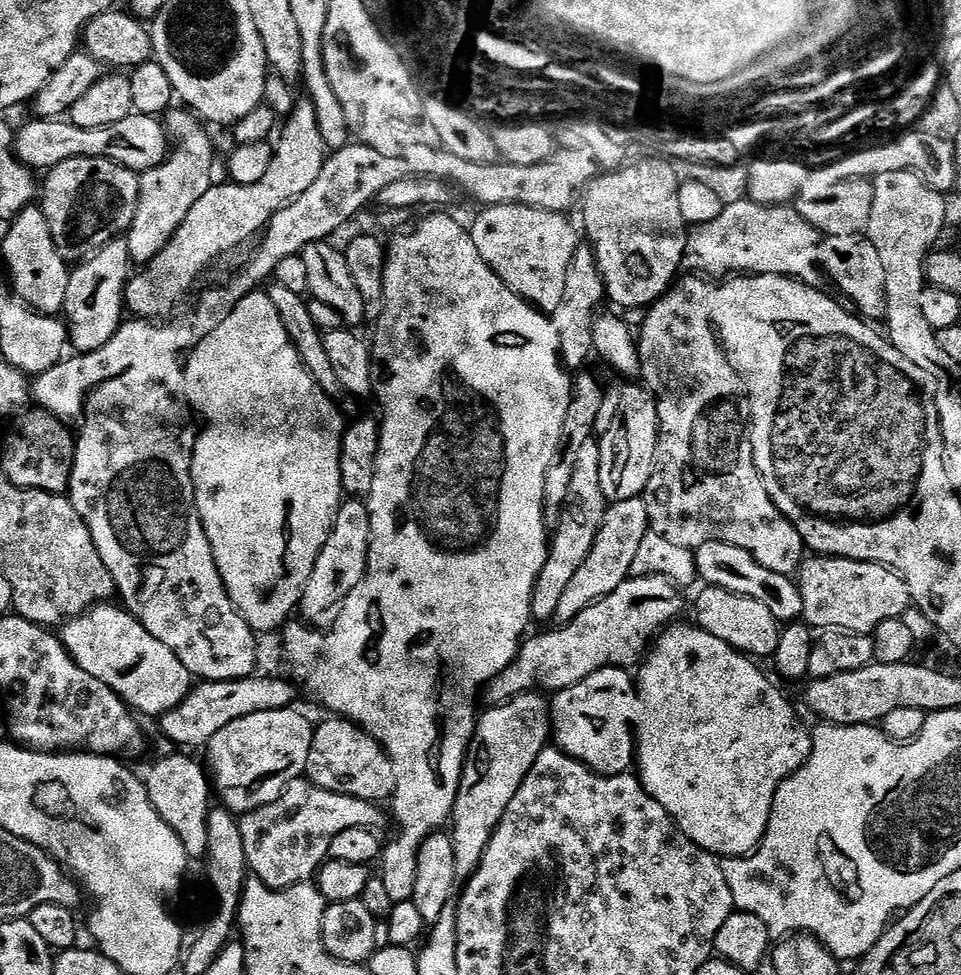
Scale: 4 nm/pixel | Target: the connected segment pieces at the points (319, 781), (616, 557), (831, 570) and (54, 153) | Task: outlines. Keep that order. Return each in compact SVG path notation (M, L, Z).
M328 718L324 725L317 727L310 742L310 758L306 758L306 778L314 786L322 790L330 790L334 794L346 794L350 798L362 798L373 802L387 801L396 788L396 775L392 769L392 759L384 752L369 732L343 718Z
M640 496L630 498L626 502L609 503L604 515L604 524L598 530L598 538L586 554L586 562L577 564L574 578L564 584L562 598L558 598L558 608L554 617L557 625L569 624L582 610L586 610L594 602L606 598L624 580L632 576L634 558L638 555L638 546L642 546L642 538L650 531L646 506Z
M813 555L798 573L802 594L802 620L813 630L873 633L887 620L899 620L913 603L902 576L882 564L848 560L846 557Z
M133 113L122 118L122 122L114 122L110 126L94 126L83 128L72 123L68 118L53 118L41 120L32 118L24 129L17 131L14 136L14 151L17 158L26 167L39 170L50 170L70 158L102 158L113 164L121 164L123 168L143 174L157 168L167 159L170 151L170 136L165 125L154 116Z

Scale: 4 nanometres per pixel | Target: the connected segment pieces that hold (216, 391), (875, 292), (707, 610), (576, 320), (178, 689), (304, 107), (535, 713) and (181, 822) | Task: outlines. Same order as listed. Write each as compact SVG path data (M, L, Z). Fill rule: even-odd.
M255 290L249 293L248 296L242 298L241 301L233 308L233 312L229 314L224 322L209 337L206 337L203 342L197 345L196 348L191 350L190 355L187 357L186 363L183 365L184 369L184 394L188 397L188 403L195 415L200 416L204 419L204 428L202 424L202 431L197 435L196 438L196 449L192 452L192 477L194 478L194 494L196 495L196 505L198 506L198 514L200 515L200 521L202 526L206 530L206 538L210 542L212 547L212 553L214 554L214 562L218 566L220 571L220 577L222 582L226 586L228 591L228 597L232 599L233 609L238 613L241 621L245 620L250 627L256 632L272 632L276 627L279 629L281 625L289 619L288 615L292 611L294 613L299 609L300 602L303 598L303 592L306 590L307 582L310 581L311 572L315 568L315 563L318 562L319 552L322 551L323 547L326 546L327 538L331 534L332 527L335 526L335 516L340 510L340 505L345 499L346 493L342 486L342 470L340 469L340 458L342 455L342 445L345 443L344 429L346 427L346 420L340 417L340 412L336 409L337 401L333 397L327 396L327 394L321 390L318 386L318 382L314 382L314 378L306 370L306 366L300 360L298 350L294 350L294 346L290 342L290 334L286 334L286 326L282 326L282 318L278 318L278 310L274 310L274 302L270 302L267 291Z
M863 235L859 236L830 236L820 241L820 266L829 281L840 287L841 297L849 296L856 305L855 311L869 321L883 321L888 315L888 283L886 270L882 266L882 258L878 258L878 250Z
M704 586L701 589L701 592L696 596L696 617L694 617L699 628L714 634L714 638L722 638L722 642L734 646L739 652L743 652L749 657L766 656L766 658L772 658L774 656L778 650L782 624L781 621L774 618L774 614L770 614L770 610L766 610L766 606L762 606L762 602L758 602L754 598L746 598L742 594L734 594L725 588Z
M584 242L579 245L570 262L570 270L566 278L566 294L562 298L562 306L554 313L554 323L558 330L560 358L565 369L580 368L593 355L594 322L598 315L600 303L605 303L606 293L604 279L600 276L596 255L592 253L591 244Z
M100 602L81 616L73 616L63 625L62 643L86 674L94 674L94 678L106 682L106 686L120 695L129 709L135 710L141 717L159 718L188 697L194 687L194 677L165 644L158 642L154 634L140 625L127 608L115 608L114 605L112 602Z
M310 99L297 101L285 119L279 136L273 147L270 167L258 182L249 186L218 182L194 202L193 209L186 214L174 238L140 270L138 276L133 275L129 279L128 287L124 290L129 313L139 319L169 319L214 260L238 249L254 236L256 238L274 213L300 197L314 184L328 157L328 149L319 133L317 114Z
M527 692L507 700L505 704L497 704L487 709L489 712L479 717L468 752L464 756L464 769L460 775L458 794L454 802L454 810L450 817L450 835L454 846L454 862L457 877L467 878L476 873L482 862L482 854L486 854L486 846L494 834L494 830L502 822L506 814L506 806L514 802L514 794L524 785L526 774L538 762L538 754L549 747L552 736L552 706L547 695L539 692Z
M173 754L157 759L152 773L146 776L146 787L154 810L158 810L160 817L178 834L189 857L196 858L203 857L208 851L206 822L210 811L210 803L208 804L210 776L201 761L200 765L198 761L191 760L188 756L191 755Z

